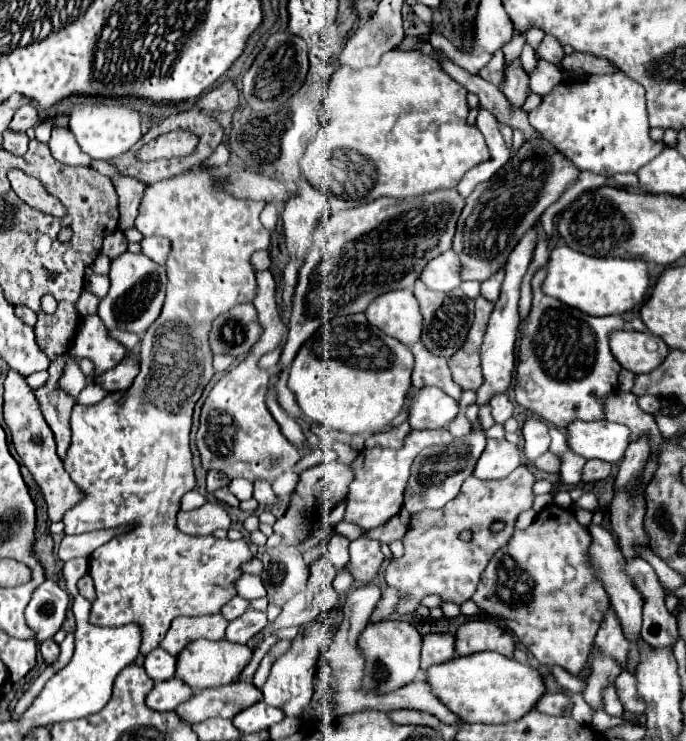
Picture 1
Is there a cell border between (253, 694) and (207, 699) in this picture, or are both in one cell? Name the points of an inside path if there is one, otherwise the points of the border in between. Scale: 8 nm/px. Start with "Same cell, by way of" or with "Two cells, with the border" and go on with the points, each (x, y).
Same cell, by way of (229, 692)

